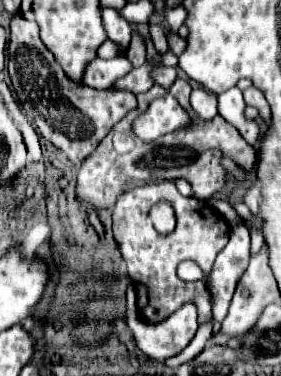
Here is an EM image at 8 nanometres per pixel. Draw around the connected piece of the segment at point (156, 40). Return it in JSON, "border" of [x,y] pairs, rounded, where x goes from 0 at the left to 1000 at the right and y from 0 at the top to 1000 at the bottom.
{"border":[[[566,64],[530,66],[534,96],[544,96],[544,117],[552,117],[552,128],[559,128],[559,138],[566,144],[580,144],[601,133],[594,128],[594,101],[587,101],[587,88],[580,74]]]}

